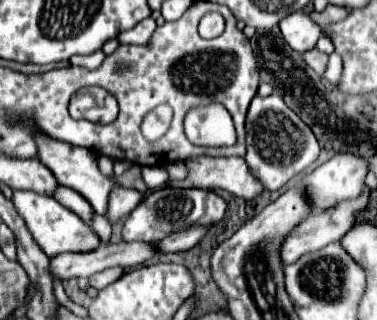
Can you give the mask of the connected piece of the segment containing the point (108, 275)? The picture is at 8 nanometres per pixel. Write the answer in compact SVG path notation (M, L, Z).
M117 266L117 268L107 268L107 270L103 270L103 272L97 272L97 274L89 276L89 284L91 284L93 288L101 290L101 288L105 288L107 284L115 282L121 274L123 274L123 268L119 268L119 266Z

